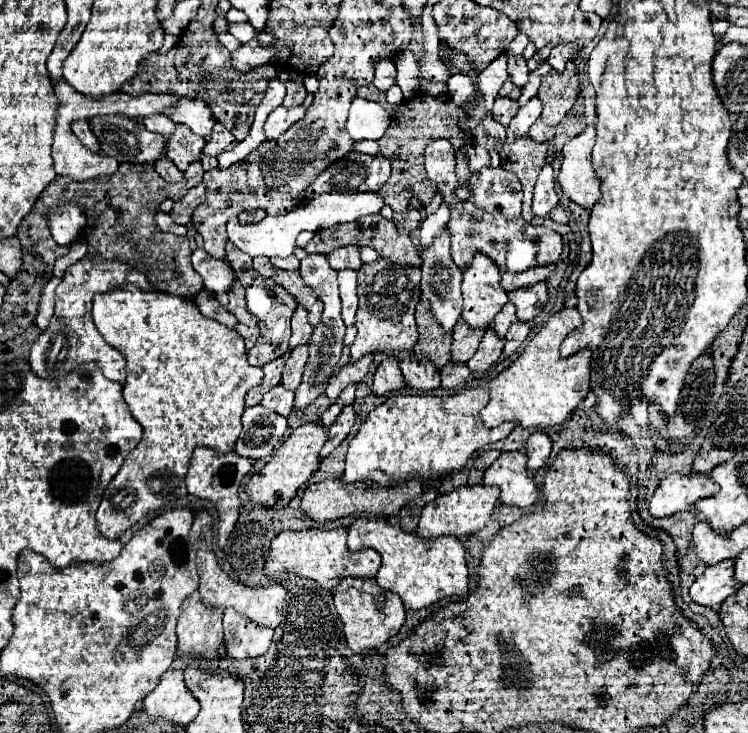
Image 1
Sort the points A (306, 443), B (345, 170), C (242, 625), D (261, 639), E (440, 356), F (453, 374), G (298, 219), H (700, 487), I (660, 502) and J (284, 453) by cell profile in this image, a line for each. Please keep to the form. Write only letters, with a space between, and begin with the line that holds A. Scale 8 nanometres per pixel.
A J
B
C D
E
F
G
H I

